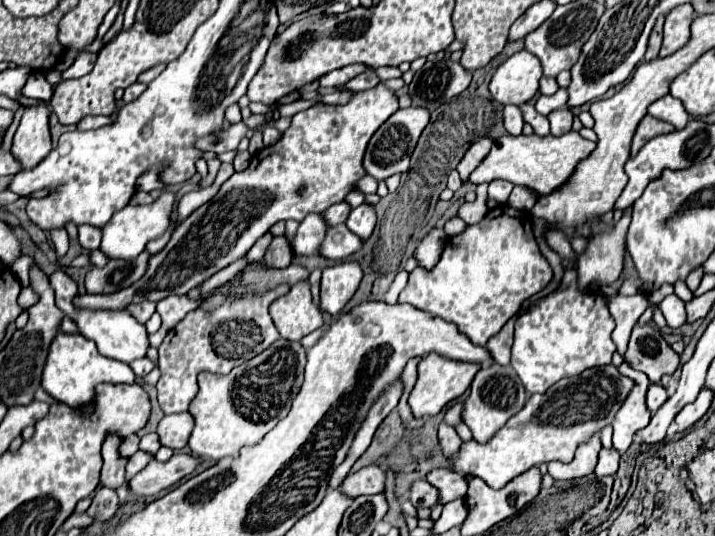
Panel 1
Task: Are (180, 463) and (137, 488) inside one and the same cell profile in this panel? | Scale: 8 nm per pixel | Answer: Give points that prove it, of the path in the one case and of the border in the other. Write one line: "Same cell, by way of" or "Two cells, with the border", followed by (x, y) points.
Same cell, by way of (159, 471)

